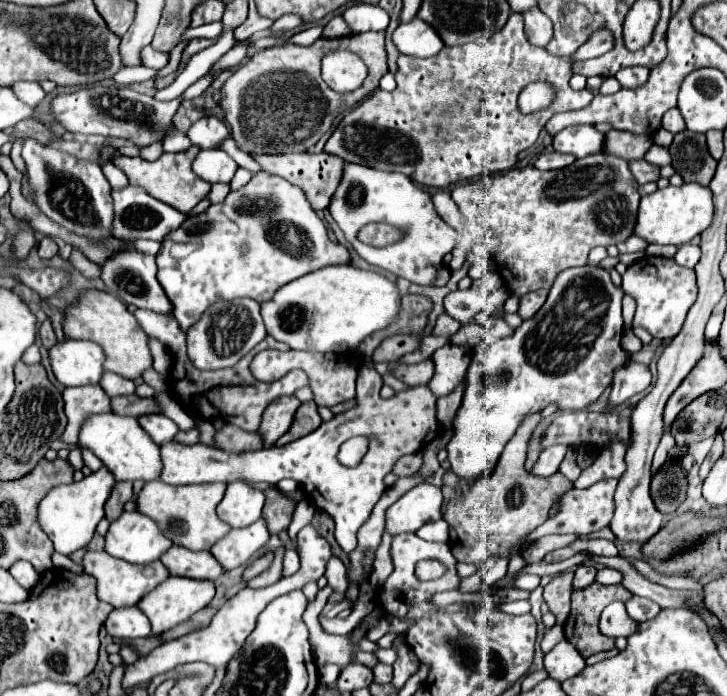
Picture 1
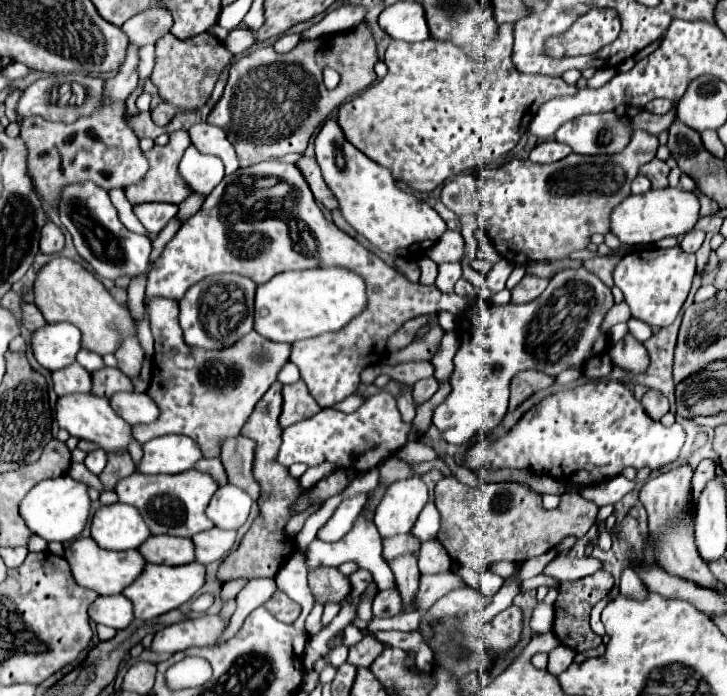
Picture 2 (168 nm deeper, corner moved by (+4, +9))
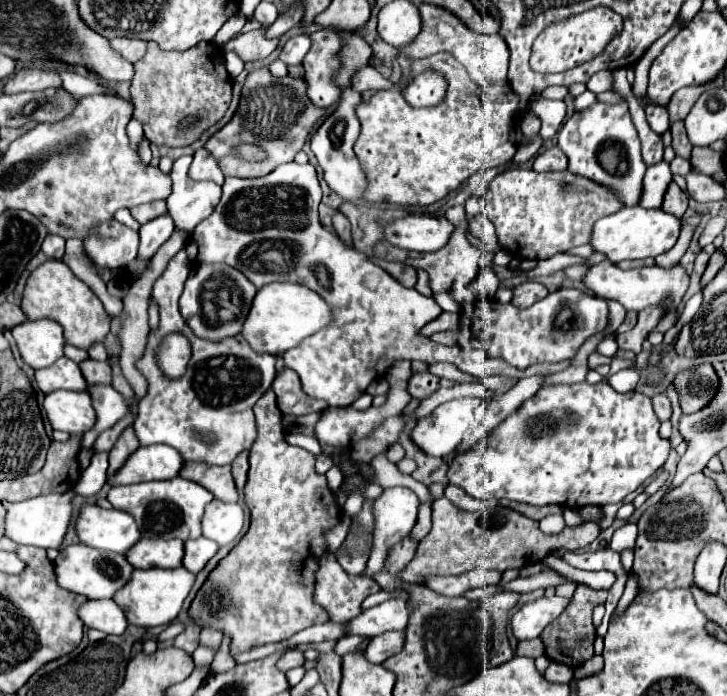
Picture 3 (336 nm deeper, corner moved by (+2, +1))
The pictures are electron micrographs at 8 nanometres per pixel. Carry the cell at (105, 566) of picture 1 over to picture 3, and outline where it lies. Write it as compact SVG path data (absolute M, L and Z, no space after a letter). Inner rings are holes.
M76 544L76 546L68 546L68 548L60 550L58 558L54 560L54 566L56 566L58 584L62 588L82 594L92 600L112 598L122 586L128 584L128 580L132 578L132 572L134 572L134 566L126 560L126 556L106 552L106 550L94 550L86 544Z

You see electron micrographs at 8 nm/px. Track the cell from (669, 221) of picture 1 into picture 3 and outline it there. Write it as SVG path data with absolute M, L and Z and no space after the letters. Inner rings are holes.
M624 206L616 214L600 218L598 224L594 224L590 244L594 246L596 252L604 252L610 262L620 262L626 258L630 260L648 258L648 256L654 258L676 244L680 230L682 230L682 220L676 216L670 216L660 208L646 210L642 206Z

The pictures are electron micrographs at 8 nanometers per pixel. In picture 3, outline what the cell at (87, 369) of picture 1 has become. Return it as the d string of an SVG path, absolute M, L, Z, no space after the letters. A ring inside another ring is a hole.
M28 320L12 328L12 334L18 342L22 360L34 370L48 368L64 356L64 330L54 320Z

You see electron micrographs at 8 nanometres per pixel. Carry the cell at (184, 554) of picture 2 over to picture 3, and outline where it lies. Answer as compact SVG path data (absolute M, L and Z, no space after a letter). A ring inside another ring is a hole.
M142 538L132 552L126 554L134 568L180 568L184 556L182 540L146 540Z

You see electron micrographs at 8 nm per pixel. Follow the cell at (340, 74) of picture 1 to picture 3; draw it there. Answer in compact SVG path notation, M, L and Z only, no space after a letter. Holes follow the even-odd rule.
M320 30L312 34L314 46L304 64L304 78L308 82L308 96L318 106L334 106L338 98L342 96L342 88L336 84L336 76L340 70L340 50L342 50L342 38L336 30Z

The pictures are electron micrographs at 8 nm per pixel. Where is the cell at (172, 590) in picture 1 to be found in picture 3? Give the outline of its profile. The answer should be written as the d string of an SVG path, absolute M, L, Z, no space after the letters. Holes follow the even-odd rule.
M186 568L136 570L130 584L126 584L122 590L116 592L114 602L124 610L130 624L144 626L144 628L162 626L162 624L170 624L180 614L182 604L184 604L186 596L190 594L194 582L196 582L196 574L188 572Z

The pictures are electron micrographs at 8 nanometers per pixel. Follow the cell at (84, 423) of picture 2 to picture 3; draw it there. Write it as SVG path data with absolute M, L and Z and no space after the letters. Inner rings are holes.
M56 390L44 398L44 410L54 430L84 434L94 428L96 414L88 392Z

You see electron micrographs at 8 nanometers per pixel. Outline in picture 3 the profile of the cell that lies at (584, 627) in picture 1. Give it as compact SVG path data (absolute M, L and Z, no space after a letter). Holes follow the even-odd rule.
M578 584L570 604L566 606L566 610L562 612L562 616L558 616L558 620L554 620L550 626L546 626L546 632L542 632L542 640L546 646L546 656L566 664L570 668L580 666L582 662L590 660L590 656L594 656L594 640L596 640L596 630L592 626L592 610L598 604L606 602L606 590L592 590L590 586Z

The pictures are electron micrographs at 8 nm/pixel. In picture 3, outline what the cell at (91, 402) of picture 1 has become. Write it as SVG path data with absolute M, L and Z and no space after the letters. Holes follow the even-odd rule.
M60 358L50 368L36 372L36 384L42 392L50 394L54 390L86 390L86 380L76 362L70 358Z

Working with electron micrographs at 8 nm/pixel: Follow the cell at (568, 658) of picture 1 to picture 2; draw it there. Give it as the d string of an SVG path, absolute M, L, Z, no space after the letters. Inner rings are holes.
M558 646L550 652L550 660L548 660L548 672L554 676L560 676L574 660L574 652L570 648Z

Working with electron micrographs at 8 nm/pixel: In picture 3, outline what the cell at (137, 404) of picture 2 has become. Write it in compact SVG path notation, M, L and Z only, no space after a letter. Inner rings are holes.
M92 386L88 388L88 392L92 396L98 422L92 432L86 432L86 436L82 436L82 450L92 448L100 432L112 428L116 422L120 422L130 412L130 402L122 398L120 392L116 392L112 386Z

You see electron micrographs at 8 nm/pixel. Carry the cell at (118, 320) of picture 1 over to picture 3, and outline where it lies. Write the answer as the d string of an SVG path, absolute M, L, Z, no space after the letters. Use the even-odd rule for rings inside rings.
M48 260L28 276L22 310L30 320L50 318L58 322L64 328L66 342L82 350L88 350L96 342L102 344L110 332L110 314L104 310L102 302L88 288L88 284L84 284L62 260Z

